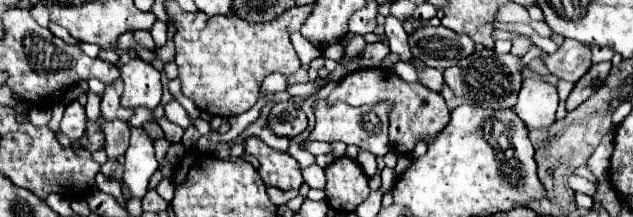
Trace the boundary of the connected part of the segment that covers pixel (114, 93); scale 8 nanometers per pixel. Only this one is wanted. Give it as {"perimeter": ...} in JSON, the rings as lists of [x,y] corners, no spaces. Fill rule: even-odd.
{"perimeter":[[[120,79],[106,85],[104,95],[102,95],[102,115],[106,119],[124,119],[124,121],[128,121],[132,117],[134,111],[120,105],[120,95],[122,95],[122,81]]]}

